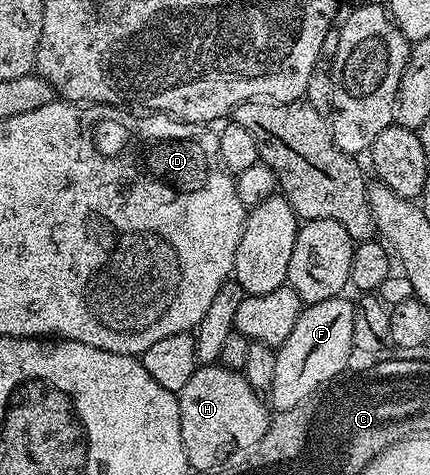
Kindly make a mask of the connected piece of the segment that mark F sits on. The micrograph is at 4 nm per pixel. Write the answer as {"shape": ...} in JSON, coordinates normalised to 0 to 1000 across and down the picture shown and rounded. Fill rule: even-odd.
{"shape":[[[800,627],[714,640],[698,657],[693,684],[684,684],[674,709],[665,709],[660,724],[642,739],[637,802],[628,817],[628,848],[642,865],[698,855],[707,838],[733,834],[751,806],[753,815],[802,787],[800,771],[809,754],[823,747],[819,712],[828,638]]]}

